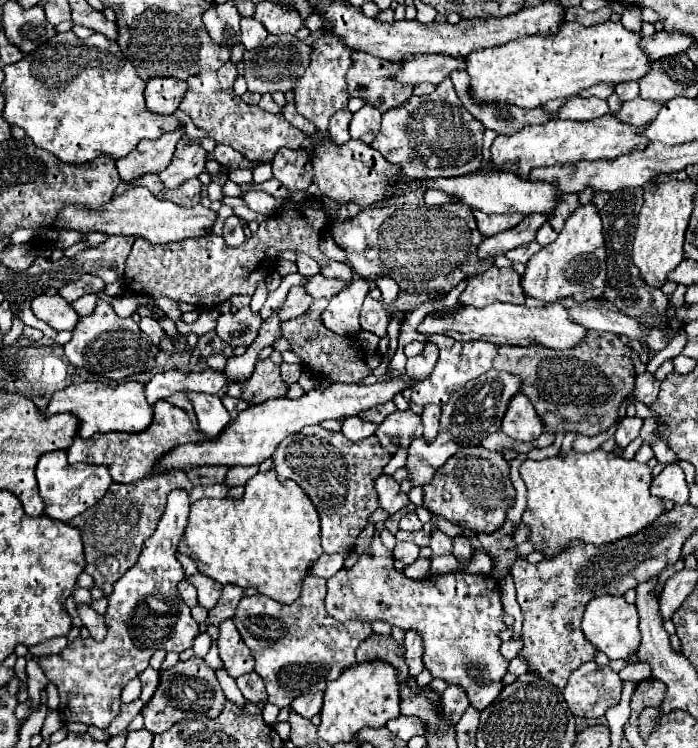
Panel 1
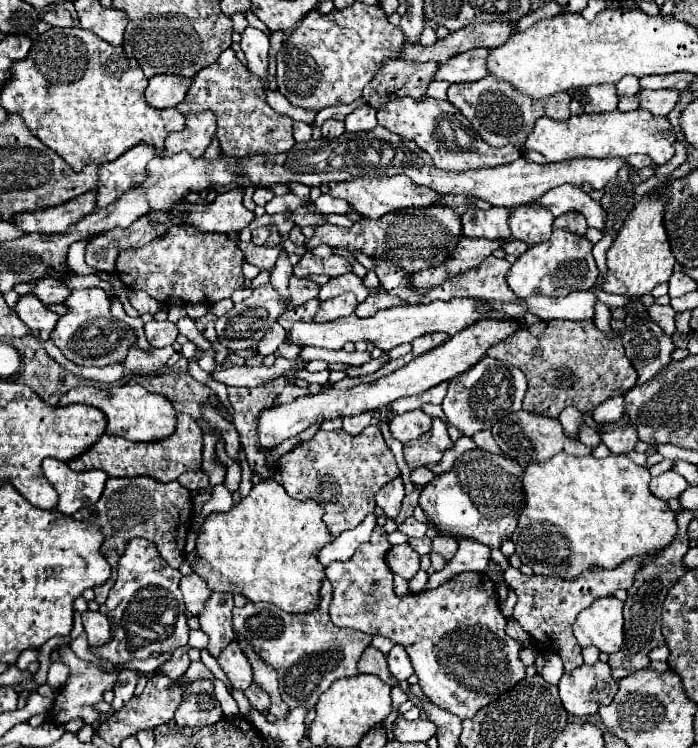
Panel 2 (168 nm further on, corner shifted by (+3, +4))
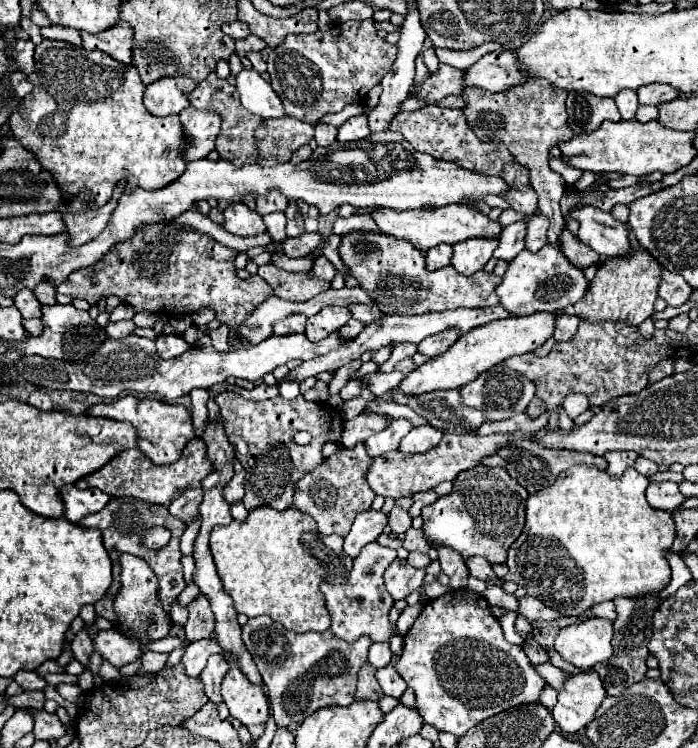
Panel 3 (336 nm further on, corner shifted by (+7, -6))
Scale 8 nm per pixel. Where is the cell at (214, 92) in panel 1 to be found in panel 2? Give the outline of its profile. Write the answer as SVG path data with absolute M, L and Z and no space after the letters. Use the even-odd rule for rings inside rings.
M225 49L213 65L201 69L193 77L189 93L177 109L183 115L211 109L217 115L217 139L221 149L233 157L245 157L249 153L285 153L295 145L293 119L275 113L267 105L263 83L249 75L231 49Z

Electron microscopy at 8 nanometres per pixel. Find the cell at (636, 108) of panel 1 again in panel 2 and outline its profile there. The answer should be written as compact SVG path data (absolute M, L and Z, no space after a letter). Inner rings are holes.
M641 91L641 109L655 115L669 115L669 111L679 103L681 91Z

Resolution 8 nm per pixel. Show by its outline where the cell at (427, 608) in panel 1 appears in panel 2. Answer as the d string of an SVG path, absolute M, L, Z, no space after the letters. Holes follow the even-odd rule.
M377 525L367 543L363 543L357 553L347 561L337 561L325 567L325 575L333 585L333 601L329 607L331 621L337 627L355 629L367 635L383 635L393 643L401 645L411 657L419 685L429 701L437 707L457 715L459 719L473 717L481 707L495 701L505 691L513 689L521 679L525 679L525 665L519 659L523 645L505 633L507 619L499 609L499 597L495 583L487 573L459 573L441 587L423 593L409 593L407 597L395 597L393 593L393 573L387 567L385 555L391 549L387 541L387 531Z

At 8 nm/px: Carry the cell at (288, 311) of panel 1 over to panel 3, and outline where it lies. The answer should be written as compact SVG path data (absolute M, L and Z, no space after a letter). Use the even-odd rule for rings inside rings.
M271 263L259 267L259 277L271 285L277 297L287 301L309 301L321 291L329 289L329 283L321 283L321 279L313 279L309 273L289 273L277 269Z

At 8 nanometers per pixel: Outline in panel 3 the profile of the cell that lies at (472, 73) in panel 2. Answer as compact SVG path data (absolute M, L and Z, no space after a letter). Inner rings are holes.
M505 51L505 53L487 53L475 65L471 65L465 71L463 87L479 87L479 89L487 89L487 91L503 91L505 87L511 87L513 83L523 83L523 81L527 81L527 79L521 79L521 75L517 75L517 61L515 61L513 51Z

